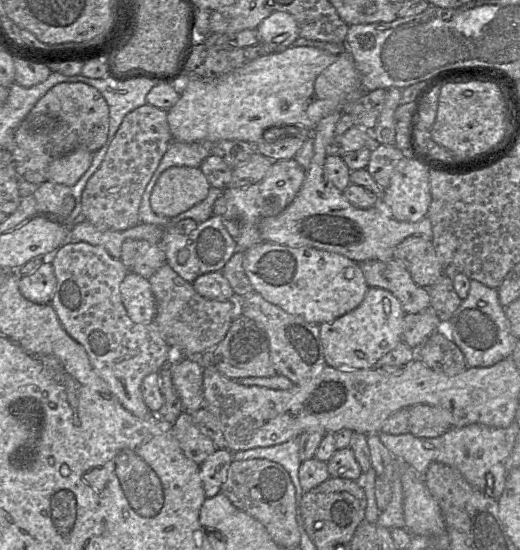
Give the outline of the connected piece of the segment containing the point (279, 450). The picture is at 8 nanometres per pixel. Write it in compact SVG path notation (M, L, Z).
M298 438L274 446L232 452L232 461L248 459L267 459L279 463L290 475L295 490L301 490L300 498L302 498L304 491L301 488L298 475L301 464L298 454Z

